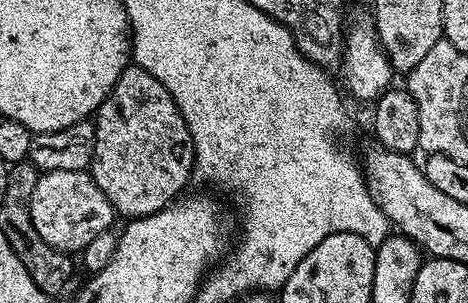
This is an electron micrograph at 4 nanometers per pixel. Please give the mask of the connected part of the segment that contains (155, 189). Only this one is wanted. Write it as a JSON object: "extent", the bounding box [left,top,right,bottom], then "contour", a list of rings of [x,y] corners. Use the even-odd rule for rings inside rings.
{"extent":[88,66,194,219],"contour":[[[127,66],[120,80],[116,80],[112,92],[96,111],[94,131],[96,148],[88,172],[94,177],[100,192],[108,196],[115,215],[122,217],[123,214],[123,219],[143,218],[165,210],[183,193],[181,190],[185,188],[186,181],[194,174],[192,136],[184,116],[180,116],[180,108],[176,108],[176,100],[172,100],[168,88],[164,88],[156,76],[144,72],[139,66]]]}

